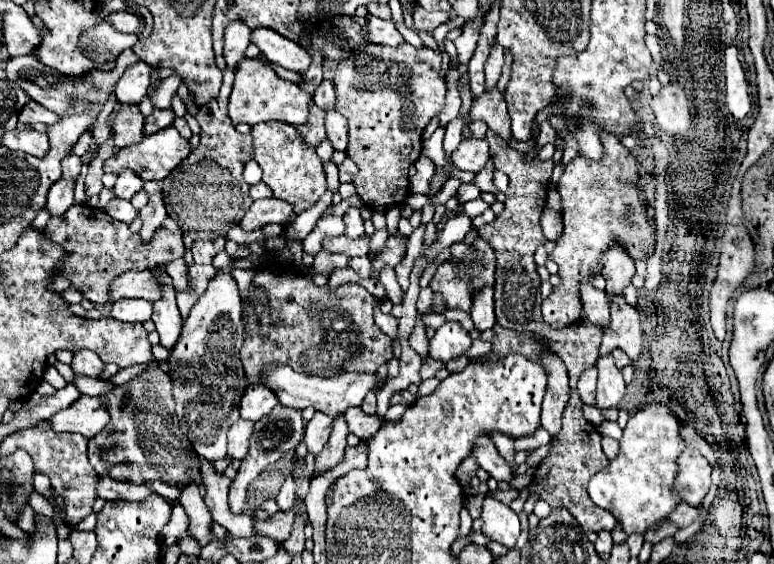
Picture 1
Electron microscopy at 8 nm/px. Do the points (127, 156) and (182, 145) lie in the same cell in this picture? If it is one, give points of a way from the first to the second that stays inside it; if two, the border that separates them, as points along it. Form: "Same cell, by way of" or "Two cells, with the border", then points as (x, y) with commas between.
Same cell, by way of (154, 147)

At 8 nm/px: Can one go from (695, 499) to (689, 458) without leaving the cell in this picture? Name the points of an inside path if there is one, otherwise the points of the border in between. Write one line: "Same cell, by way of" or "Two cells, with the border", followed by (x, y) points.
Same cell, by way of (693, 479)

